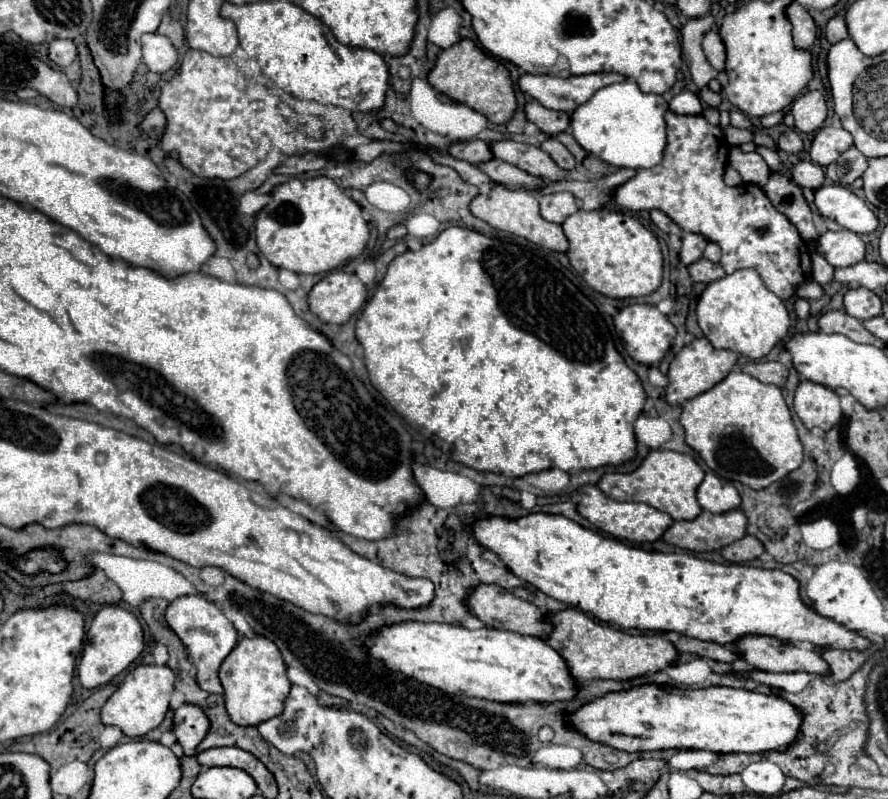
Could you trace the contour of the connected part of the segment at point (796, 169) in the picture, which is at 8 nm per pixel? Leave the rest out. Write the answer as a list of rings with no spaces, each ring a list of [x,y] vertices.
[[[802,160],[790,168],[790,174],[792,174],[792,182],[796,182],[802,188],[814,190],[824,184],[824,170],[814,162]]]

